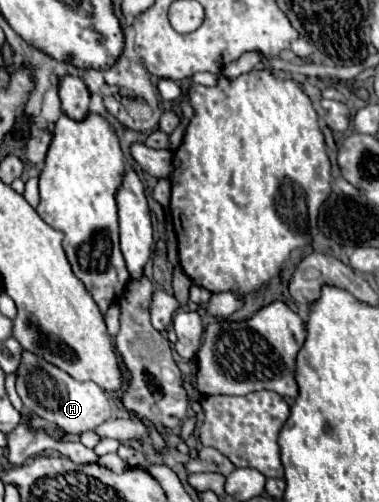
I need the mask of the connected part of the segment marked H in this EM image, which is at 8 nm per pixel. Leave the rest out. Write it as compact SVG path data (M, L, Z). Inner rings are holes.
M30 352L22 354L16 390L18 390L26 410L56 424L60 430L64 430L66 434L72 434L72 436L82 436L84 432L98 428L112 414L108 398L98 384L94 384L90 380L78 382L70 374L62 372L60 368L48 364L46 360L42 360Z

